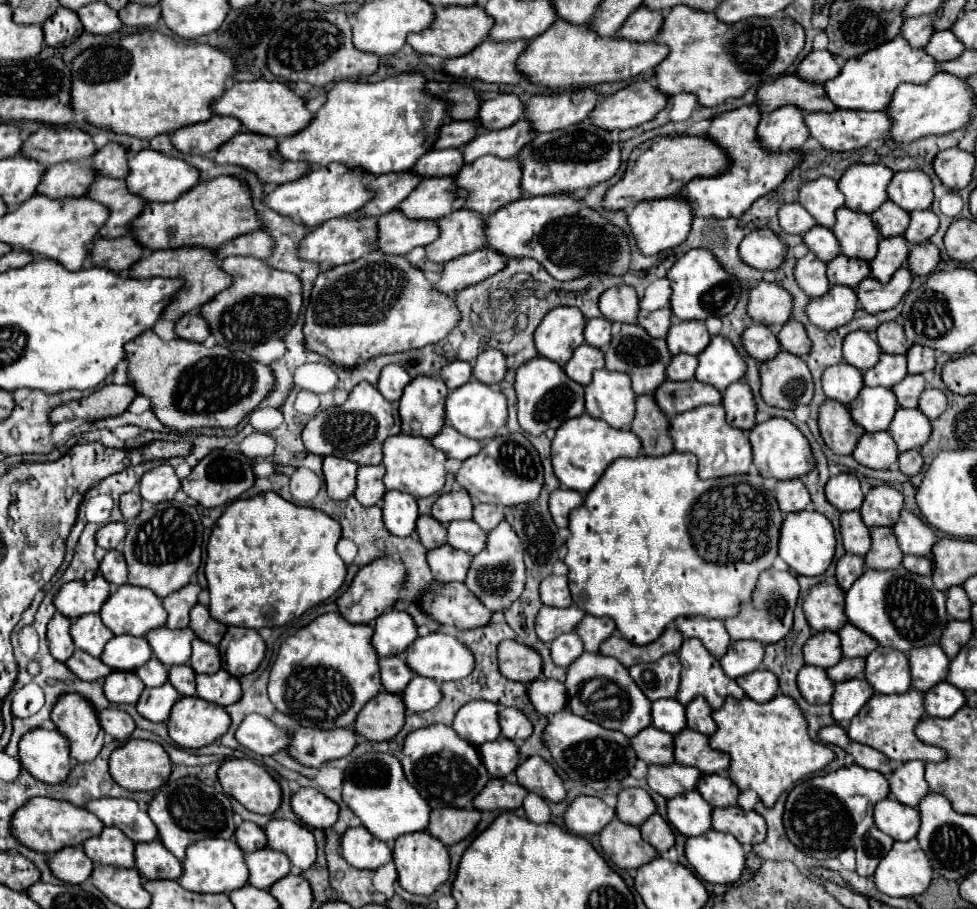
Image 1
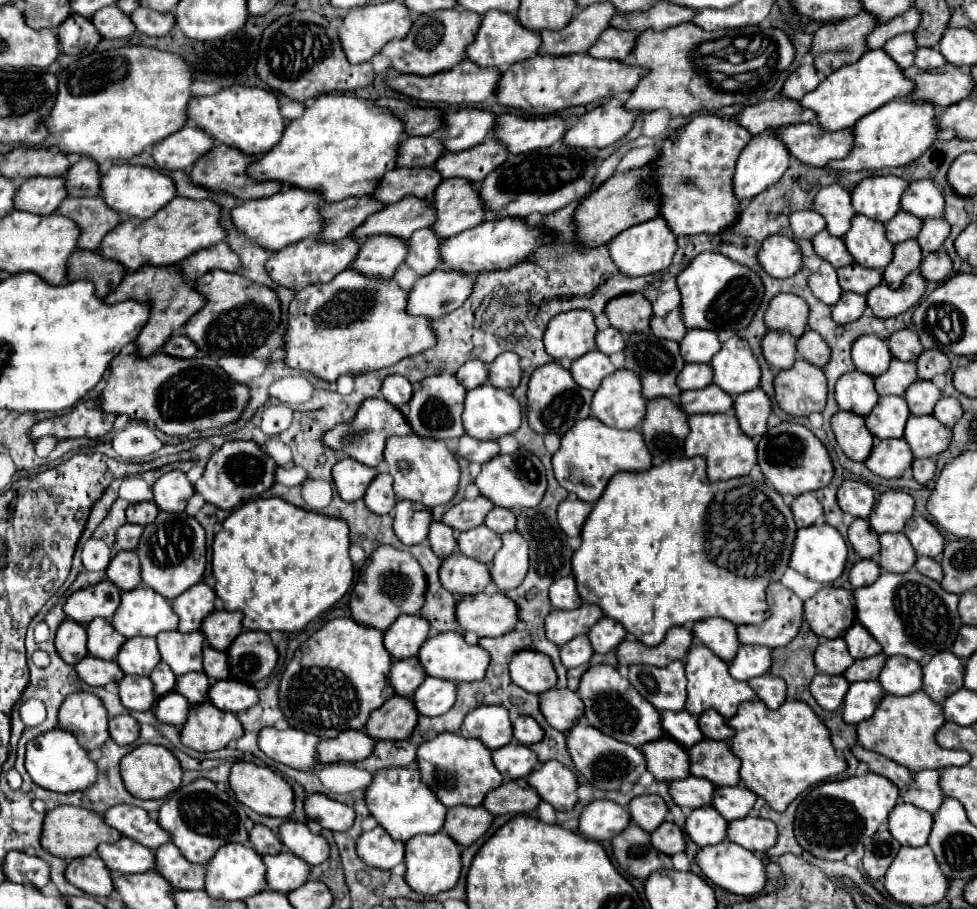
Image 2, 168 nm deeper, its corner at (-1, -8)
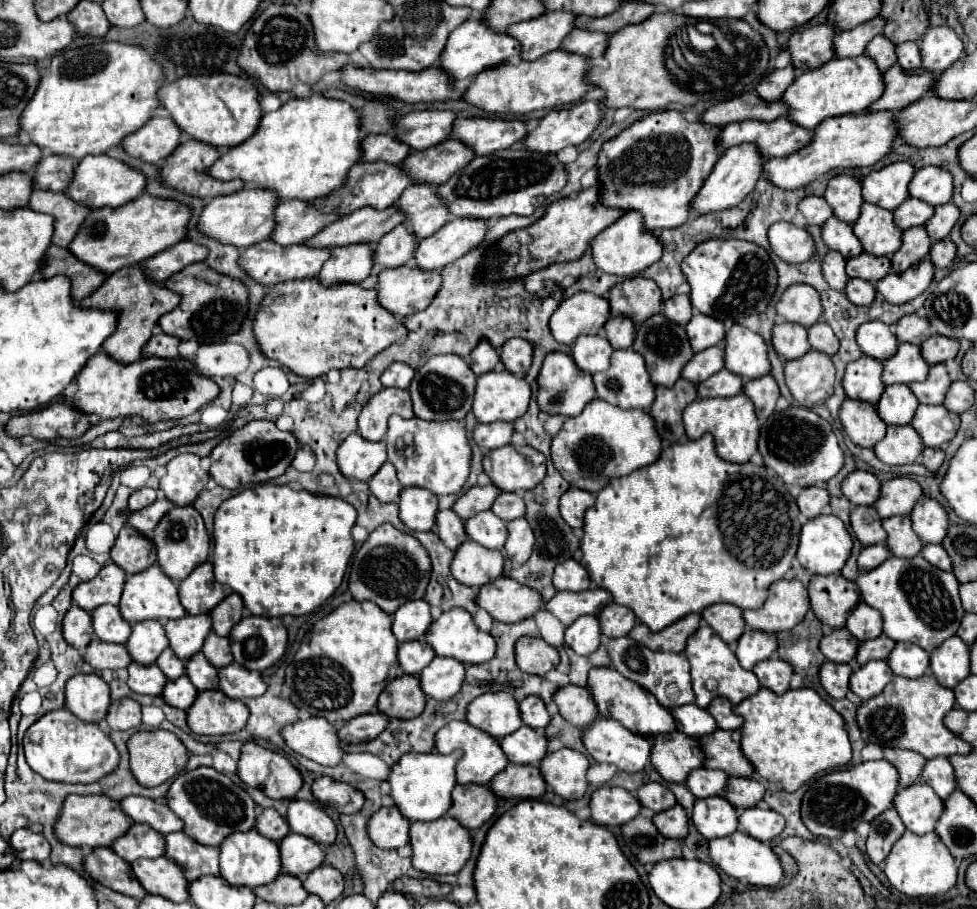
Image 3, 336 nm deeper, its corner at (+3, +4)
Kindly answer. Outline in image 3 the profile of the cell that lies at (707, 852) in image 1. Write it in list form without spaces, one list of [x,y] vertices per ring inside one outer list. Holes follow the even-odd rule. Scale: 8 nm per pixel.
[[[736,830],[734,834],[726,836],[726,838],[716,838],[710,842],[710,856],[712,856],[712,862],[724,870],[728,876],[740,880],[740,882],[746,882],[746,884],[752,884],[752,886],[776,886],[782,876],[784,876],[784,870],[782,870],[782,864],[780,864],[780,858],[774,854],[772,846],[748,836],[746,832],[740,832]]]

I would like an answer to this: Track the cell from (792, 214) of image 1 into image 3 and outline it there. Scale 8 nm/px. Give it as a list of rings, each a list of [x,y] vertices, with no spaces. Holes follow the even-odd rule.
[[[808,196],[800,202],[800,212],[806,216],[808,224],[816,224],[816,226],[822,226],[828,218],[834,216],[832,208],[828,206],[828,202],[824,198],[818,198],[818,196]]]

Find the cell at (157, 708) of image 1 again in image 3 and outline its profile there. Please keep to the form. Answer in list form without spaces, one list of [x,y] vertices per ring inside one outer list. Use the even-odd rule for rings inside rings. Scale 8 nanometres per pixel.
[[[180,676],[180,680],[170,680],[162,692],[162,698],[176,708],[188,710],[198,696],[198,688],[188,680],[188,676]]]

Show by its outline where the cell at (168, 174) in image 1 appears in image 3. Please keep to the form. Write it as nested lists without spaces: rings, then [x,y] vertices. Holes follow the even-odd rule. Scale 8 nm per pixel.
[[[100,154],[100,156],[86,156],[76,164],[72,182],[68,184],[64,194],[74,202],[84,204],[86,208],[104,208],[104,206],[116,208],[138,198],[144,192],[144,186],[146,186],[146,178],[142,176],[142,172],[128,168],[120,160],[114,160],[106,154]]]

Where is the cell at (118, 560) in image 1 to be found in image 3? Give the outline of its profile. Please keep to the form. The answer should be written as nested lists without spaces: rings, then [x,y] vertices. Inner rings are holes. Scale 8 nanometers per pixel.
[[[124,526],[116,538],[114,548],[110,550],[110,558],[126,574],[138,574],[154,564],[152,542],[134,528]]]

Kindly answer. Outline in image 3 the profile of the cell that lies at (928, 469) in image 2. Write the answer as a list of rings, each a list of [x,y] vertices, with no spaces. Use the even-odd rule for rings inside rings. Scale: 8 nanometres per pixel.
[[[924,448],[924,452],[922,452],[922,464],[928,470],[936,472],[942,466],[942,462],[944,462],[944,450],[940,450],[940,448]]]

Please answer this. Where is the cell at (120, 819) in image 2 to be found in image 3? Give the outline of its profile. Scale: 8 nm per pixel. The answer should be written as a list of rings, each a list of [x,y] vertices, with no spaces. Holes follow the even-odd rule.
[[[128,796],[120,804],[122,804],[122,810],[134,822],[146,822],[164,836],[170,832],[182,830],[180,826],[184,822],[164,802],[156,802],[152,798],[144,798],[144,796]]]

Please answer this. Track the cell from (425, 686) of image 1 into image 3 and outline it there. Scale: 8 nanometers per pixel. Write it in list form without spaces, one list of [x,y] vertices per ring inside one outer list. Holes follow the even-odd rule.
[[[436,656],[424,672],[420,672],[420,684],[426,696],[434,700],[450,700],[460,692],[464,682],[464,664],[460,660],[448,660]]]

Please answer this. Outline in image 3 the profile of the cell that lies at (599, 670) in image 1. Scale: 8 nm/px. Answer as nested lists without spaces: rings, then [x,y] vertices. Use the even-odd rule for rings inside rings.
[[[592,668],[586,688],[592,692],[598,704],[600,716],[618,720],[630,732],[636,732],[640,736],[658,736],[658,734],[668,734],[676,730],[676,720],[672,720],[672,712],[660,706],[658,700],[648,690],[620,676],[614,668]]]

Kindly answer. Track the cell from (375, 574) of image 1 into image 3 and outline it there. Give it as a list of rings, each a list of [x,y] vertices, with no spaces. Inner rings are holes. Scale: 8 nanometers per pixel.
[[[382,524],[354,554],[350,568],[350,592],[362,602],[370,600],[378,604],[384,612],[394,614],[396,608],[410,600],[420,600],[428,588],[432,574],[432,564],[428,550],[410,534],[396,530],[392,524]]]

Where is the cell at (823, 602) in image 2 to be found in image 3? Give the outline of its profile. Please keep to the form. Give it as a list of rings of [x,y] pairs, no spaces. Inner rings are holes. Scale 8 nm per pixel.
[[[814,576],[808,586],[810,606],[822,624],[830,628],[846,626],[848,614],[860,602],[860,588],[856,582],[850,582],[836,576]]]

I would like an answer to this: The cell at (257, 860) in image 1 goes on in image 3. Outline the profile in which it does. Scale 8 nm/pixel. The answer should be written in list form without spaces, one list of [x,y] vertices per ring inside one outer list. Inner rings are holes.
[[[290,832],[280,840],[282,870],[294,876],[306,876],[324,862],[324,846],[308,836]]]

